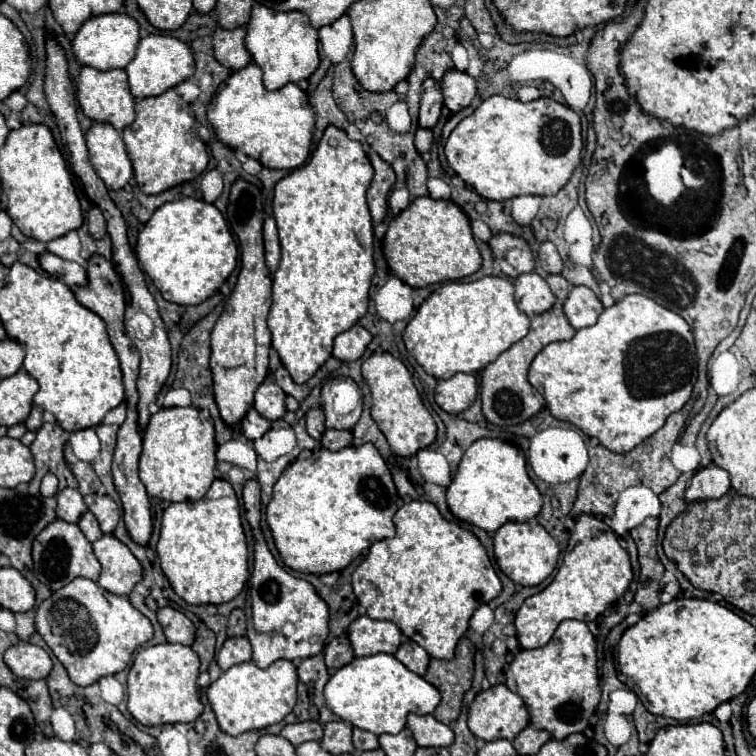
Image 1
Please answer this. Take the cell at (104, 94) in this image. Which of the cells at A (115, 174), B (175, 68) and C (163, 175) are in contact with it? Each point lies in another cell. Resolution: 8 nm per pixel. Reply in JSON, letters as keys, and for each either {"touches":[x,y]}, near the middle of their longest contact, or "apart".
{"A":{"touches":[108,124]},"B":{"touches":[128,85]},"C":{"touches":[134,119]}}

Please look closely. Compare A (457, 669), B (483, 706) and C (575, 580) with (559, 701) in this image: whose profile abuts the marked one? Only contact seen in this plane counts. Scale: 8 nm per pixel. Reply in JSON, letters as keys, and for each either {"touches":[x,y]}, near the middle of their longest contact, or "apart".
{"A":"apart","B":{"touches":[520,698]},"C":{"touches":[554,633]}}

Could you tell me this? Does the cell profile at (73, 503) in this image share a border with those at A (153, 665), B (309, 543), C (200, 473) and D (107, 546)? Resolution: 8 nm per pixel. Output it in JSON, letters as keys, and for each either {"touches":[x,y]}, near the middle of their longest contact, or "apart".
{"A":"apart","B":"apart","C":"apart","D":"apart"}

